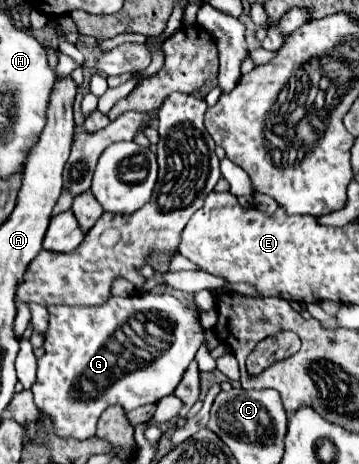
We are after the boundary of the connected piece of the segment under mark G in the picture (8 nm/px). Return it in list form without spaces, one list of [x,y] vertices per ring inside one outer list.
[[[149,292],[145,296],[127,298],[111,296],[101,306],[53,306],[47,310],[49,332],[43,344],[45,354],[37,358],[37,380],[31,386],[31,392],[37,408],[51,418],[53,430],[61,438],[85,440],[95,436],[95,424],[109,406],[119,404],[129,412],[145,404],[157,404],[161,398],[173,394],[203,340],[197,314],[171,294]]]

